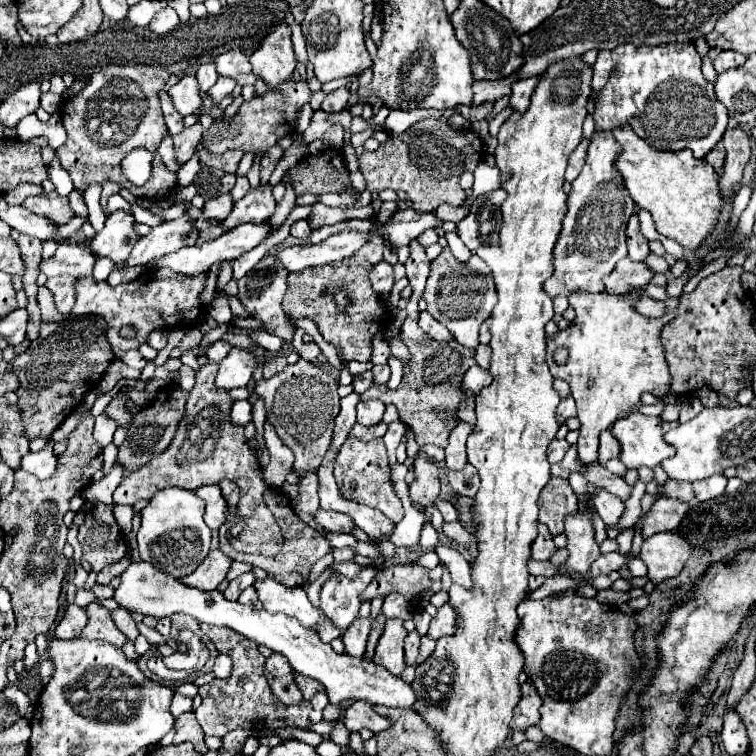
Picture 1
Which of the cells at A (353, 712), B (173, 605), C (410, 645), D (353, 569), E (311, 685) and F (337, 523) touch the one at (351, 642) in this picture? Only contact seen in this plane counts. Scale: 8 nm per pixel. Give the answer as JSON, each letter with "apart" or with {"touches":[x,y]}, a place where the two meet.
{"A":"apart","B":{"touches":[354,656]},"C":"apart","D":"apart","E":"apart","F":"apart"}

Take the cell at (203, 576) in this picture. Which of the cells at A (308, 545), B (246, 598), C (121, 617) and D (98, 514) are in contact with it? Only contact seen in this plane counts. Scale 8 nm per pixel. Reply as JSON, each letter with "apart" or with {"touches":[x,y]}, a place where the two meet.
{"A":{"touches":[226,554]},"B":"apart","C":"apart","D":"apart"}

